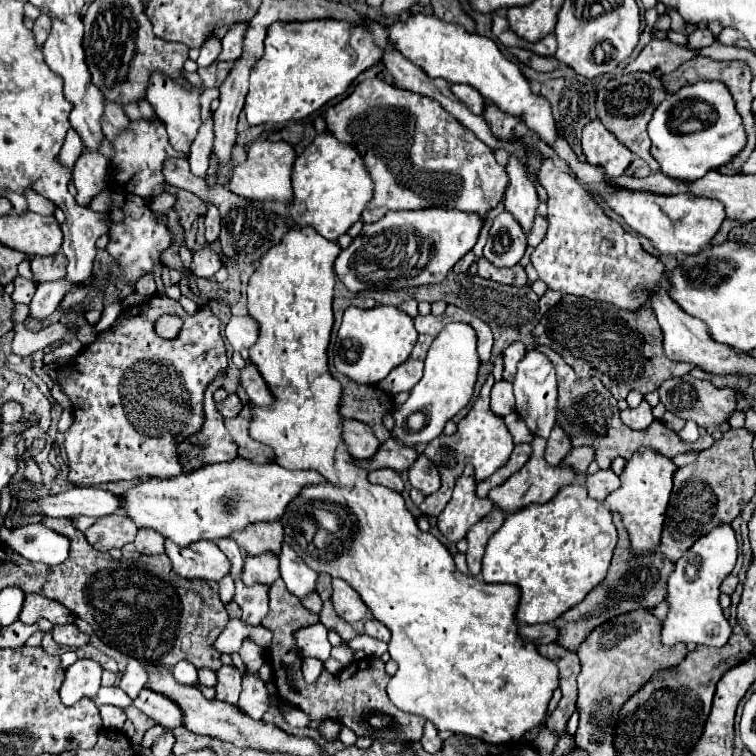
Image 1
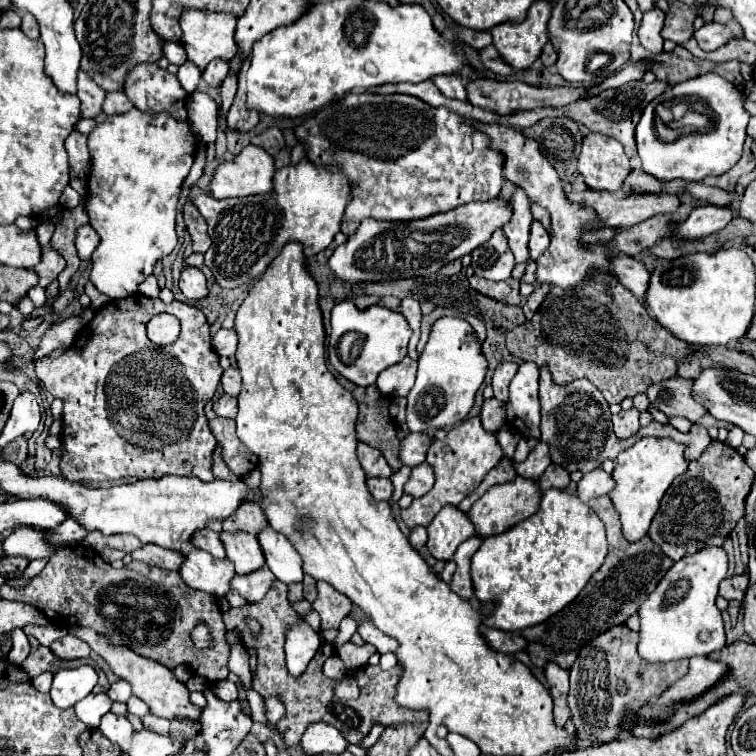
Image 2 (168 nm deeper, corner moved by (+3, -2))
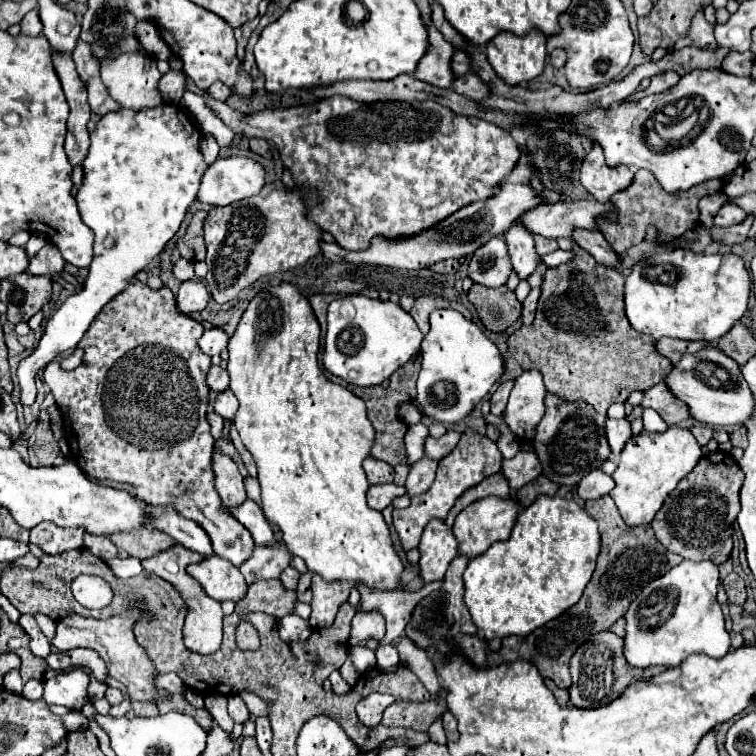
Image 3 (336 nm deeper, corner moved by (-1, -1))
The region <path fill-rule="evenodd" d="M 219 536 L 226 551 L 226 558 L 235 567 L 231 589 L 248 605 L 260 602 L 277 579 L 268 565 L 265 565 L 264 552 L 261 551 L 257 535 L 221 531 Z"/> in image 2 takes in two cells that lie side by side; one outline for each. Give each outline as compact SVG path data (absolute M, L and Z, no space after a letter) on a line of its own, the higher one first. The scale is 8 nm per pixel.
M221 531L219 536L226 551L226 558L235 567L235 574L245 576L265 566L264 552L261 551L257 535Z
M265 565L258 571L245 574L245 576L235 574L230 586L248 605L251 605L263 600L276 580L268 565Z

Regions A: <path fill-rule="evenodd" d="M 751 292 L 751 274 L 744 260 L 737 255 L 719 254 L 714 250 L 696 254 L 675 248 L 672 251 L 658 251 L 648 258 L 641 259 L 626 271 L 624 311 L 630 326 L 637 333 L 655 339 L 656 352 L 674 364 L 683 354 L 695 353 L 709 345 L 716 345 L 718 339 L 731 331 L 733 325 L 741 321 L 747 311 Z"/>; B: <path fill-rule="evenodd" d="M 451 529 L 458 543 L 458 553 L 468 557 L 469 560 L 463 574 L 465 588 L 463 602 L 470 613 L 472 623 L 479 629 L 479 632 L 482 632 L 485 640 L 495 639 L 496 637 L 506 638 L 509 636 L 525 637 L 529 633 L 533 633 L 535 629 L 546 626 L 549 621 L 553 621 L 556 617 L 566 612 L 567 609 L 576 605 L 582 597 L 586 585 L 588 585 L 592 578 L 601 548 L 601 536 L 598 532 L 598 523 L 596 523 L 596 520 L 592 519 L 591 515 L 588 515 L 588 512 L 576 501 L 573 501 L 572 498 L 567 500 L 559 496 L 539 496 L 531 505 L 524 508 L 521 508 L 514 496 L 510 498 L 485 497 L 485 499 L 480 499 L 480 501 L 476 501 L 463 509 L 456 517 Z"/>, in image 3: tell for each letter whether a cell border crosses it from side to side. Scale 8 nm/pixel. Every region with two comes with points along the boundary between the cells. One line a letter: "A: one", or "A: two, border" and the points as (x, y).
A: two, border (655, 340), (660, 337), (670, 337), (705, 341), (709, 344)
B: two, border (521, 508), (515, 517), (507, 539), (494, 542), (478, 556), (468, 559)

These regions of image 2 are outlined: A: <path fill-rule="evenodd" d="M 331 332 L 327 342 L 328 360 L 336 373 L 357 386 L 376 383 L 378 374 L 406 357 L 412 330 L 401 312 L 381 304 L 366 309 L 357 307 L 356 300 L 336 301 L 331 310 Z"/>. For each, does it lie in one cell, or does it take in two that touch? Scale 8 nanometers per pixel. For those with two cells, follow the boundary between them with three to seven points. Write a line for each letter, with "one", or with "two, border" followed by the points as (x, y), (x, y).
A: one

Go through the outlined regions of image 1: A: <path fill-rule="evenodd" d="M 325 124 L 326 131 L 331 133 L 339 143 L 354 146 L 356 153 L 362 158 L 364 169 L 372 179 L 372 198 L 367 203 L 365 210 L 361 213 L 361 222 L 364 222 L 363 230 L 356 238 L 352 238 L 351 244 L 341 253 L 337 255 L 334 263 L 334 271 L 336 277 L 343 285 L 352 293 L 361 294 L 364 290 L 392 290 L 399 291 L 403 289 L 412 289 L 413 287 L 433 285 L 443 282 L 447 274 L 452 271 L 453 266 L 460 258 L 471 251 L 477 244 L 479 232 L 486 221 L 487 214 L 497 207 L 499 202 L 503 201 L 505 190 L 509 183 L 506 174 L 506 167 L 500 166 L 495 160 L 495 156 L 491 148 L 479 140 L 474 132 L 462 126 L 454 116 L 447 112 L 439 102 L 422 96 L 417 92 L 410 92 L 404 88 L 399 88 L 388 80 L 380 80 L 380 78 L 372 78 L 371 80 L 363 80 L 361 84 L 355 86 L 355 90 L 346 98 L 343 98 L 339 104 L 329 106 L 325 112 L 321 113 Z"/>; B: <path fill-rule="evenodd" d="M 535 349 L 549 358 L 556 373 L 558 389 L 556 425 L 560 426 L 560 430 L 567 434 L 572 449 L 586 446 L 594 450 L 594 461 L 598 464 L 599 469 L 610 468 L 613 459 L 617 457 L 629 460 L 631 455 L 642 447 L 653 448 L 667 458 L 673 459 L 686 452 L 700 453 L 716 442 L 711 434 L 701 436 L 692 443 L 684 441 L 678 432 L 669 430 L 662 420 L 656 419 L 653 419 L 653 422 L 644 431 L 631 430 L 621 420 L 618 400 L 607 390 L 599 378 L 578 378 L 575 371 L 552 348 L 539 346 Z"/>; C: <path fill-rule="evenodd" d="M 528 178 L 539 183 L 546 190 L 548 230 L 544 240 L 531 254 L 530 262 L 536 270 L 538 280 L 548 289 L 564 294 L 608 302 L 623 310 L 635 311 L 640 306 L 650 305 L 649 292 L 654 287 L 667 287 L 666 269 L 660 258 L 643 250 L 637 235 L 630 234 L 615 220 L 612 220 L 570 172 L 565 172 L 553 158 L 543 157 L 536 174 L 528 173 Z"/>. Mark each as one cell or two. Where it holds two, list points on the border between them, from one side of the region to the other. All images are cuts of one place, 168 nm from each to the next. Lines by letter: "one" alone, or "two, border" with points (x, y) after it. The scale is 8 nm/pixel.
A: two, border (485, 216), (453, 207), (425, 207), (390, 210), (365, 224)
B: one
C: one

